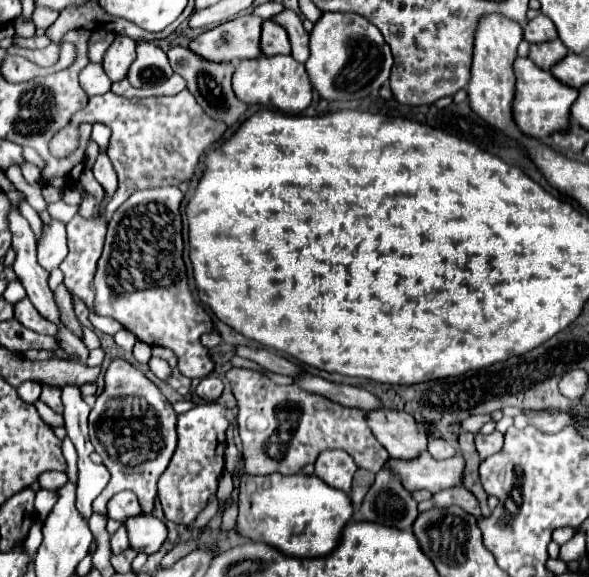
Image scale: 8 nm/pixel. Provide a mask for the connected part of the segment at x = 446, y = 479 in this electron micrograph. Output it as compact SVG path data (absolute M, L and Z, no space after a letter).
M428 452L420 454L414 462L398 462L388 460L388 468L402 476L402 484L406 490L430 490L432 494L460 486L464 480L464 458L460 454L448 460L436 460Z

